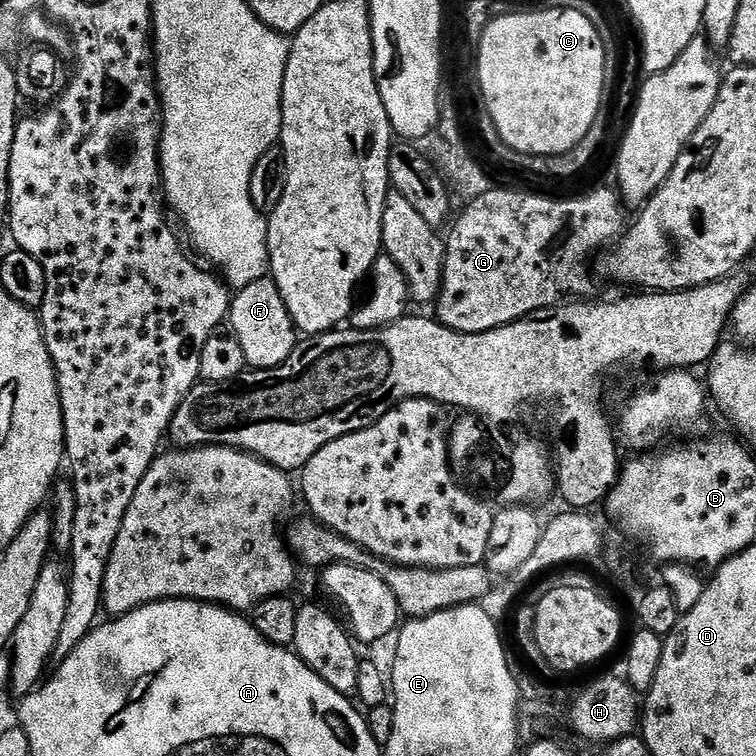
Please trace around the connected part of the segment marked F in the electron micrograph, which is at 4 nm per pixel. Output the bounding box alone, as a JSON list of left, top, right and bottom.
[230,278,298,369]

